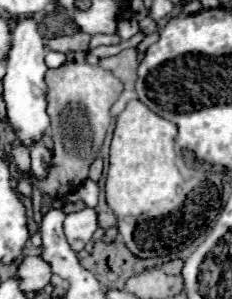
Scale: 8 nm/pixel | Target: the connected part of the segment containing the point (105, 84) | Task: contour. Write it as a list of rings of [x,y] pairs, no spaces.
[[[87,61],[65,63],[57,69],[47,69],[47,115],[51,119],[51,163],[49,175],[37,179],[31,171],[23,173],[23,179],[35,185],[47,197],[59,197],[77,191],[77,187],[87,179],[89,165],[99,155],[105,139],[105,131],[111,123],[111,105],[123,93],[123,83],[99,65],[89,65]]]

